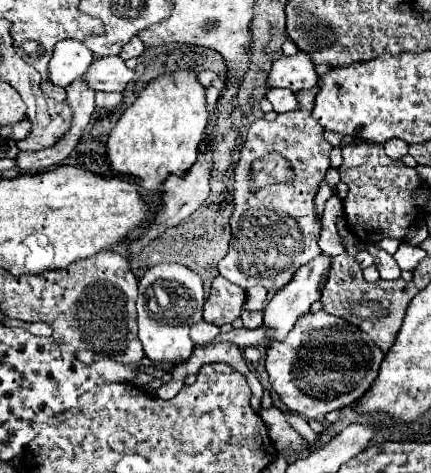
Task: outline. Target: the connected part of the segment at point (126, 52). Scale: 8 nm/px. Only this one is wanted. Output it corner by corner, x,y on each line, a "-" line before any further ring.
133,37
133,39
131,39
131,41
121,49
119,57
121,57
123,61
127,61
127,59
131,59
131,57
139,57
143,51
145,51
143,41
141,41
139,37

